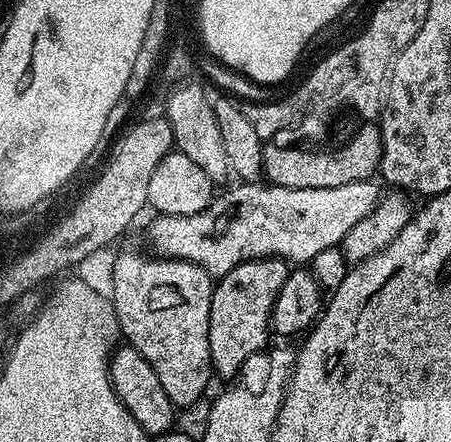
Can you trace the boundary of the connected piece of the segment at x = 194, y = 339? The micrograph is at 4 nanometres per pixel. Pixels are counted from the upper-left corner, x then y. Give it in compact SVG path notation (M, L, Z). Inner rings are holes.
M139 251L121 252L111 267L109 298L115 305L119 335L127 338L124 339L126 346L137 349L137 353L141 353L141 357L153 365L153 373L157 373L157 381L161 381L161 389L165 389L165 394L176 409L182 409L204 398L208 394L207 382L213 379L209 353L209 305L213 279L204 267L189 261L150 258L146 259Z

